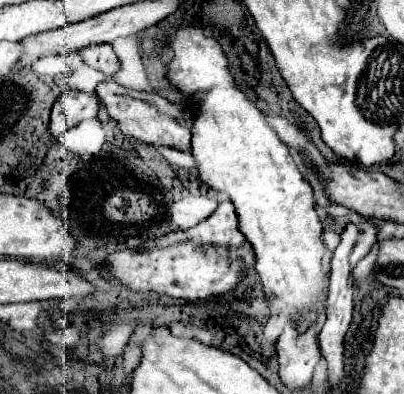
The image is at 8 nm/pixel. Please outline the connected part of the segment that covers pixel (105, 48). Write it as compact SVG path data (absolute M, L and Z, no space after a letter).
M102 43L102 45L90 45L90 47L84 47L78 51L78 55L82 57L82 61L98 71L102 71L106 77L112 77L118 69L120 69L120 63L118 63L118 57L114 55L112 51L112 45L110 43Z

